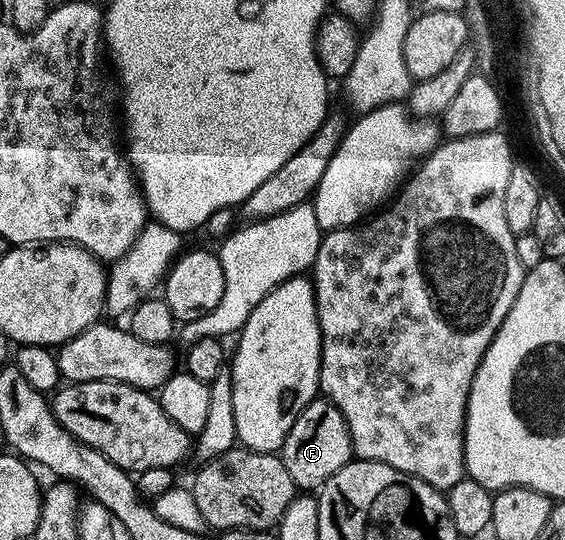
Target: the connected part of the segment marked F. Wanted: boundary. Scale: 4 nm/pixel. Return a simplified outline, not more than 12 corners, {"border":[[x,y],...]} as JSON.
{"border":[[314,403],[278,454],[301,491],[348,464],[338,415]]}

